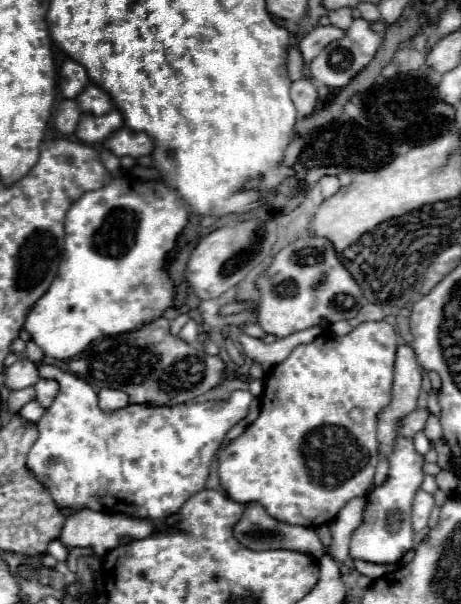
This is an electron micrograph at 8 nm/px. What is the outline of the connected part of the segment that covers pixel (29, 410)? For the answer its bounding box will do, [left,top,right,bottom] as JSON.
[19,401,45,423]

